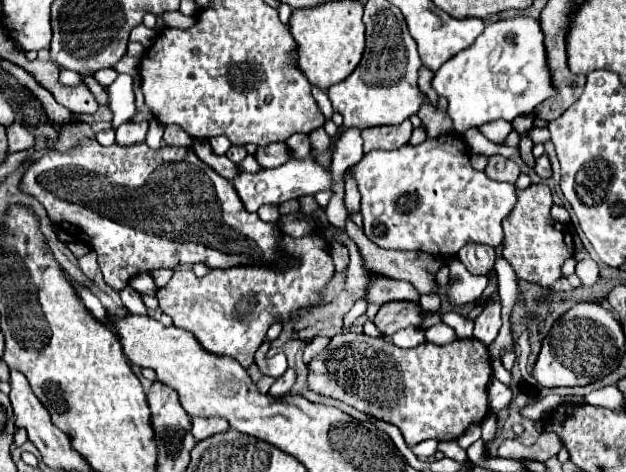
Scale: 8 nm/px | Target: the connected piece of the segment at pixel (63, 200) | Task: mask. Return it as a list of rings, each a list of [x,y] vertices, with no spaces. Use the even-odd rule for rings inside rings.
[[[84,140],[74,152],[70,154],[60,154],[60,152],[50,152],[44,154],[38,162],[30,164],[28,170],[24,170],[22,180],[18,184],[18,188],[24,194],[34,196],[48,212],[48,218],[60,226],[60,230],[64,230],[66,234],[70,234],[74,240],[82,242],[84,246],[92,248],[98,254],[98,264],[100,270],[104,274],[104,280],[108,286],[112,286],[114,290],[122,290],[128,286],[128,280],[132,276],[136,276],[138,272],[146,272],[146,270],[154,270],[154,268],[176,268],[180,264],[208,264],[208,268],[234,268],[234,266],[274,266],[276,258],[280,258],[280,250],[276,250],[276,246],[280,246],[280,230],[276,224],[268,224],[262,222],[256,214],[250,214],[244,210],[240,198],[236,198],[236,190],[232,190],[232,182],[222,178],[220,174],[216,174],[210,166],[206,166],[190,148],[176,148],[176,146],[164,146],[158,150],[148,148],[146,144],[134,144],[134,146],[118,146],[112,144],[110,148],[100,146],[96,140]]]

